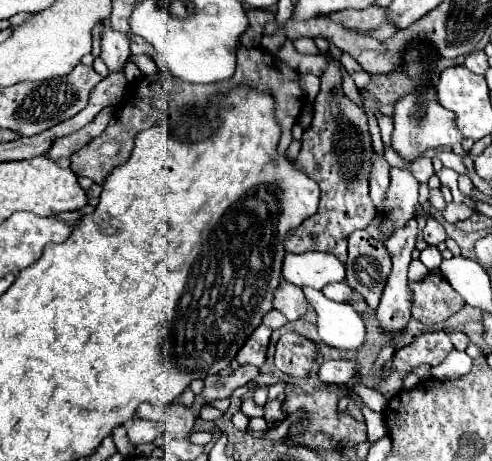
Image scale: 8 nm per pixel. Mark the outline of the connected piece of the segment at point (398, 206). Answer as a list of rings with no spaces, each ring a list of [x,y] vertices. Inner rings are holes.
[[[408,168],[390,170],[390,186],[382,202],[382,212],[378,214],[378,232],[382,240],[390,238],[398,228],[404,228],[408,220],[416,218],[418,186],[418,180]]]

